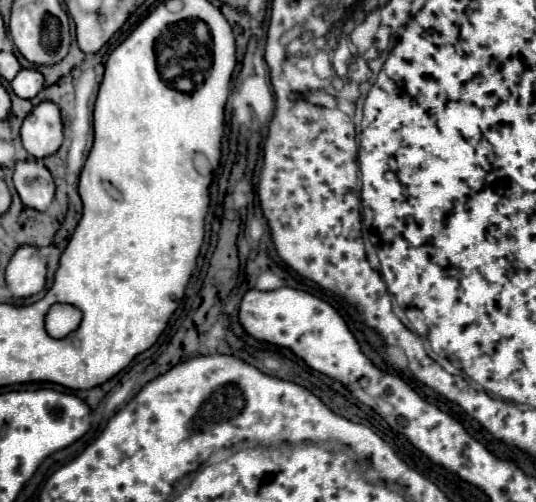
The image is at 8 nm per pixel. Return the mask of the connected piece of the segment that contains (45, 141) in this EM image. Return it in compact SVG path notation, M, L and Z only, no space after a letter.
M42 101L24 119L20 135L24 149L36 159L54 155L64 139L60 109L52 101Z

